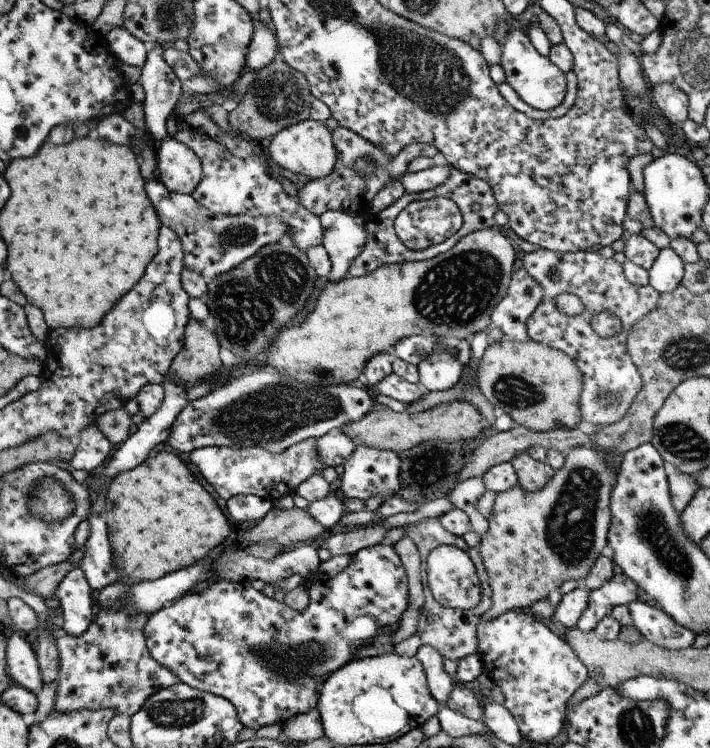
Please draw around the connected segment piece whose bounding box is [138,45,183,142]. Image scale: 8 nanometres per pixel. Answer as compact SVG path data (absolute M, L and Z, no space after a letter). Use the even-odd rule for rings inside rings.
M163 46L149 47L147 62L138 80L145 92L145 101L142 102L145 132L152 142L162 142L168 135L166 120L175 115L176 102L183 92L180 80L162 56L163 49Z

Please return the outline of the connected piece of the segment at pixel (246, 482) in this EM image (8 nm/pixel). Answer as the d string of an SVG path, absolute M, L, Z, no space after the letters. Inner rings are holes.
M306 439L280 454L258 447L204 447L189 454L190 460L196 464L204 480L224 500L238 495L256 495L274 502L296 495L296 490L302 482L308 480L314 472L322 475L327 467L320 460L318 439Z

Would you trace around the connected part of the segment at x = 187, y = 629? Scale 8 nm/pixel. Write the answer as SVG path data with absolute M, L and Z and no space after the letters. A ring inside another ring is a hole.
M382 542L359 550L353 555L350 564L346 566L340 574L336 574L336 576L332 576L332 578L321 575L312 577L308 583L308 590L310 604L308 604L304 612L296 612L289 606L286 606L285 602L279 602L272 597L266 596L262 591L256 590L249 582L220 580L220 582L215 582L212 586L208 586L208 588L206 588L204 592L200 592L200 594L188 594L188 596L183 596L181 599L172 601L159 611L152 613L143 630L143 635L147 641L148 652L151 653L161 665L164 665L164 668L169 668L172 672L175 672L176 676L179 676L180 683L191 685L204 692L211 692L212 694L216 694L216 696L222 696L226 698L226 700L230 700L238 710L239 719L244 728L259 730L262 726L266 726L266 724L270 725L274 724L274 722L289 720L296 715L309 712L311 709L318 707L319 692L316 681L324 680L324 678L328 678L339 668L346 666L351 660L354 660L354 656L356 656L362 648L366 648L368 644L372 644L376 636L394 634L396 630L400 628L400 618L409 604L408 577L404 565L398 553L394 550L394 547L383 544Z

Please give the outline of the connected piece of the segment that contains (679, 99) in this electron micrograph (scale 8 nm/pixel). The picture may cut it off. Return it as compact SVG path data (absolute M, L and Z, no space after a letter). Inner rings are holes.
M668 82L651 85L651 89L654 102L670 123L680 125L689 118L689 100L684 91Z

